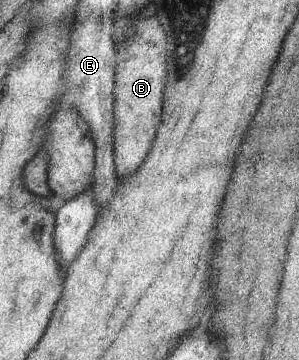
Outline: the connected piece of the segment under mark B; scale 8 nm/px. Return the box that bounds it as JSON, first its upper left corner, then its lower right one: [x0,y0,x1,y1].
[114,18,167,180]

